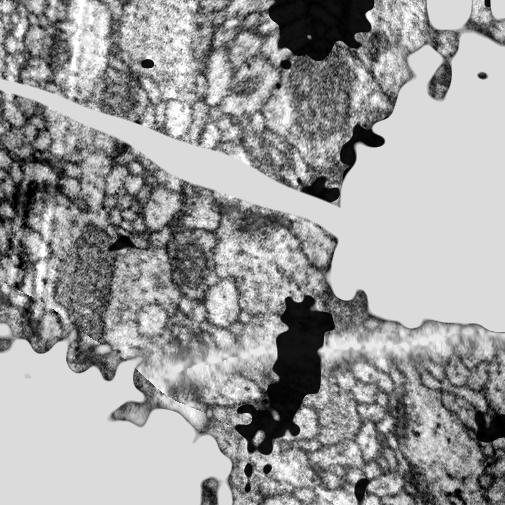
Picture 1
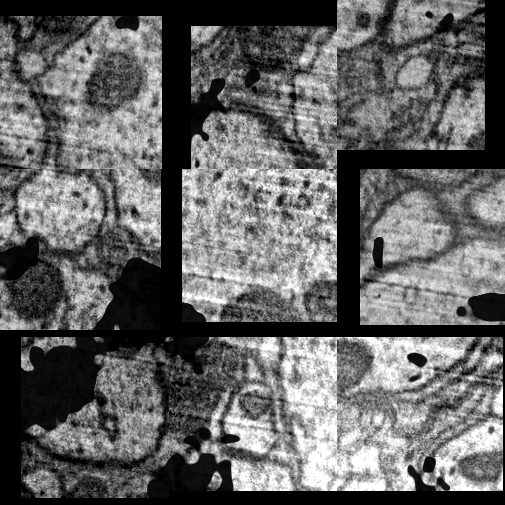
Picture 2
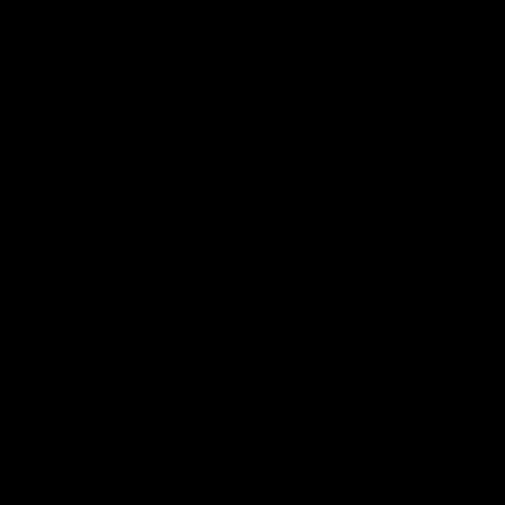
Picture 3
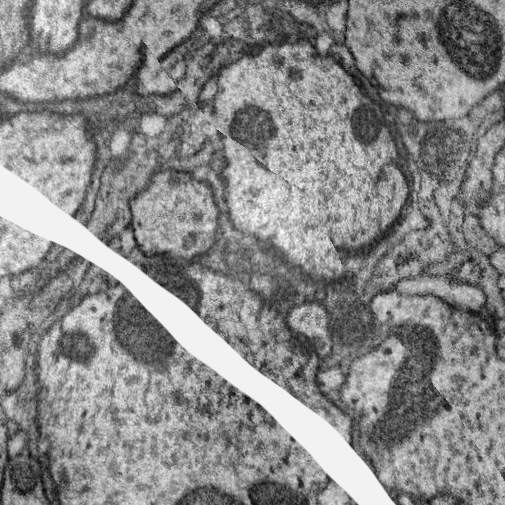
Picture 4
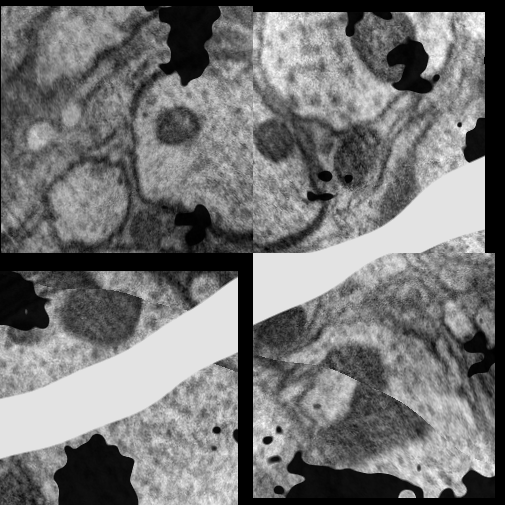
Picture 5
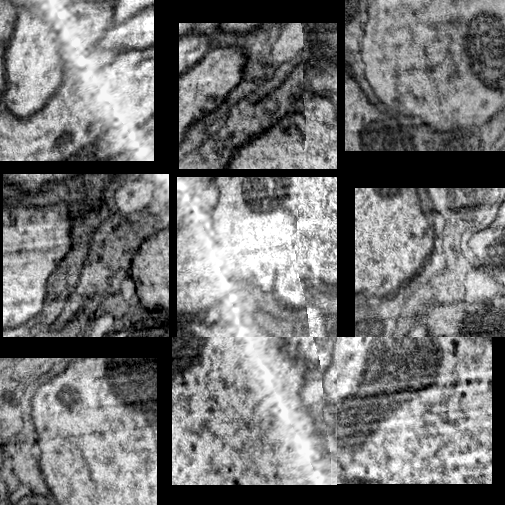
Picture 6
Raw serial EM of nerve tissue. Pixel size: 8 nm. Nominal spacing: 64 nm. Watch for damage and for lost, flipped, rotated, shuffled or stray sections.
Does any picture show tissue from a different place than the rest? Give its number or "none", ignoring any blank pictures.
1

